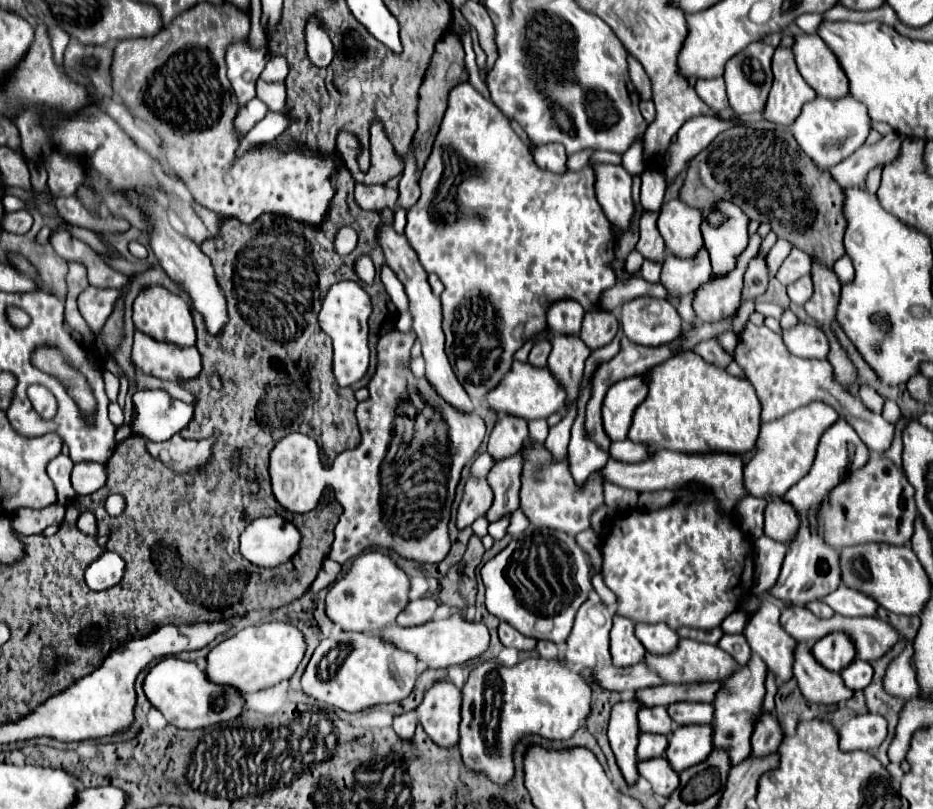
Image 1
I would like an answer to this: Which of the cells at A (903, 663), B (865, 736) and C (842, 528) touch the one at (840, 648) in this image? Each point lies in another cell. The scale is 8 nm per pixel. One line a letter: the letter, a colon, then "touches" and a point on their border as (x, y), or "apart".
A: apart
B: apart
C: apart

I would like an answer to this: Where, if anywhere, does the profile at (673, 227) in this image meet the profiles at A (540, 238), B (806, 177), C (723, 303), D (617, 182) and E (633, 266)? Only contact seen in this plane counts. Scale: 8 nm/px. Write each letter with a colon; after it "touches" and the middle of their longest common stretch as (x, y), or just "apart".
A: apart
B: touches (688, 204)
C: apart
D: apart
E: apart

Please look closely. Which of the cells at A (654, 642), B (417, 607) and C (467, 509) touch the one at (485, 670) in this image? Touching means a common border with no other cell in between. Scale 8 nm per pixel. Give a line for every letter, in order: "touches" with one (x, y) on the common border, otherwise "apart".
A: apart
B: apart
C: apart

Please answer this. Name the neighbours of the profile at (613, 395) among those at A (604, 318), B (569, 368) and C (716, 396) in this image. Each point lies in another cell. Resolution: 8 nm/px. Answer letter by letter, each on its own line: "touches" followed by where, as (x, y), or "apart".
A: apart
B: apart
C: touches (638, 404)

